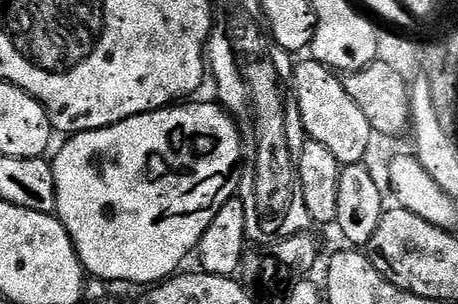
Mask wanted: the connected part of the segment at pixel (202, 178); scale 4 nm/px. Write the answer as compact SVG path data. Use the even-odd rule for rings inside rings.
M183 102L178 106L159 108L156 112L142 112L139 116L122 120L101 130L76 132L70 138L64 139L67 141L60 146L59 153L53 156L51 169L53 170L53 182L57 186L55 212L77 250L79 260L83 263L84 273L90 274L94 279L104 282L128 280L131 284L154 286L176 275L184 267L183 259L190 252L192 255L198 249L205 230L209 230L209 222L213 222L213 218L217 218L217 210L221 210L221 206L225 206L225 202L229 202L236 195L239 187L237 169L245 156L243 140L239 136L239 126L235 119L227 113L226 108L218 102L212 102L212 104L191 103L195 102Z

